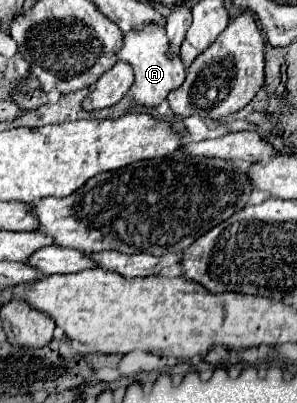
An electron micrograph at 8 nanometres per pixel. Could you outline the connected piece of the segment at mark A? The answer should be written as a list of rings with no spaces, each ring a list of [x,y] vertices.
[[[148,23],[140,31],[132,29],[124,35],[124,45],[116,53],[118,61],[130,63],[134,69],[134,83],[130,87],[130,95],[138,105],[146,107],[156,107],[160,105],[172,89],[178,89],[186,77],[186,67],[180,59],[180,55],[170,55],[168,53],[168,37],[162,25],[158,23]]]

